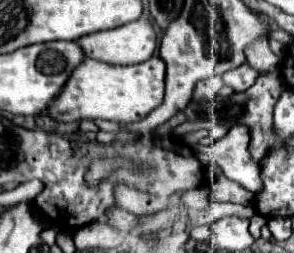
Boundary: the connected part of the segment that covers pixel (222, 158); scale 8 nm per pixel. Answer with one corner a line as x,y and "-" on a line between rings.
233,125
229,133
217,139
213,145
197,145
195,155
203,165
215,165
227,179
237,181
245,189
257,193
261,191
259,165
249,153
249,127

